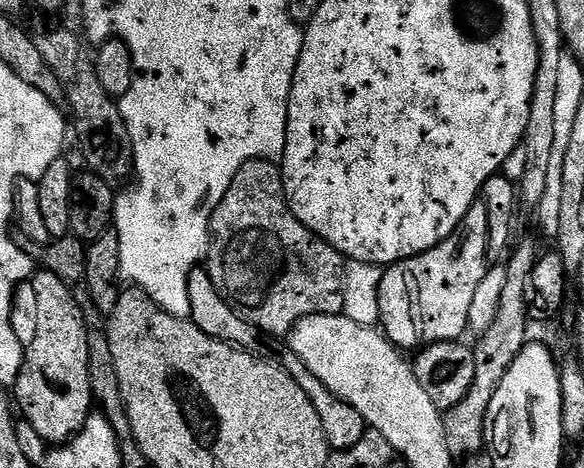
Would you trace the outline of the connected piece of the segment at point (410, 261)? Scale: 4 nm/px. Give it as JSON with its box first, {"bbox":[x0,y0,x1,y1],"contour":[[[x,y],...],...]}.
{"bbox":[379,176,519,352],"contour":[[[494,176],[489,178],[484,184],[481,191],[477,194],[477,198],[471,204],[471,208],[463,216],[461,223],[455,227],[451,232],[451,236],[447,236],[435,248],[431,248],[422,254],[416,254],[414,258],[404,258],[401,262],[394,262],[392,266],[385,270],[385,275],[381,281],[379,288],[379,312],[381,313],[381,321],[379,323],[380,329],[383,331],[386,338],[393,343],[394,346],[400,348],[402,351],[409,352],[412,346],[420,347],[422,344],[430,344],[434,342],[456,342],[462,336],[461,333],[466,333],[469,330],[469,317],[471,316],[471,300],[475,300],[475,292],[479,289],[480,282],[483,281],[483,276],[487,276],[491,259],[489,253],[496,248],[497,242],[493,238],[497,238],[501,234],[501,230],[497,226],[509,226],[513,222],[513,209],[518,209],[519,194],[507,179],[501,178],[502,176]]]}

